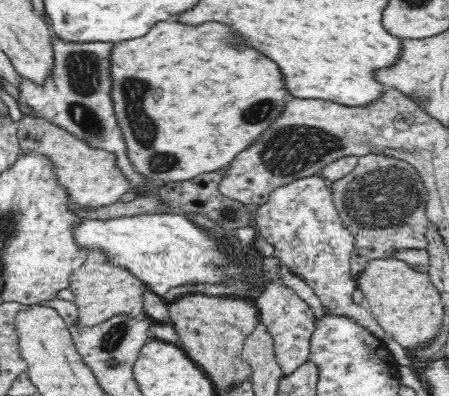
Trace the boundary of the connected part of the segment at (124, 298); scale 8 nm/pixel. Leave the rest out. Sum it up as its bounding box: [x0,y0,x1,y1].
[69,251,149,329]

